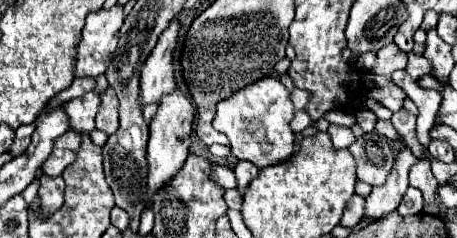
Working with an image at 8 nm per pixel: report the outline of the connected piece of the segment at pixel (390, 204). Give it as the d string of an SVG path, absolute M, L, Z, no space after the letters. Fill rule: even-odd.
M410 149L398 153L398 159L386 183L382 187L374 187L372 193L366 197L366 205L364 205L366 219L370 221L382 219L398 209L402 195L408 189L408 169L412 167L412 163L416 163L416 157L410 153Z

